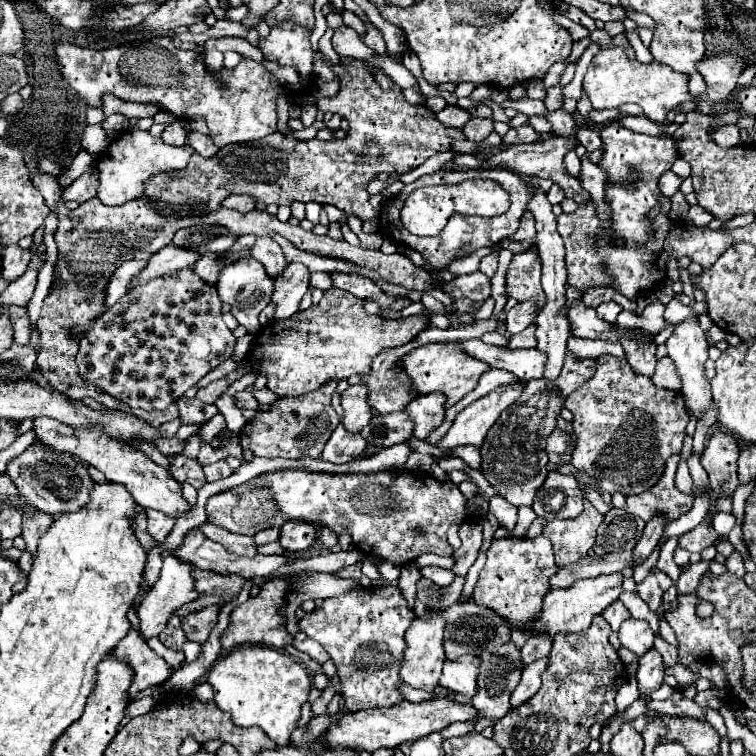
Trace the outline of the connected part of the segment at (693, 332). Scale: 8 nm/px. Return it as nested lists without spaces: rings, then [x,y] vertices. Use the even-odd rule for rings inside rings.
[[[690,316],[688,320],[676,324],[672,336],[666,340],[666,348],[668,348],[668,356],[674,360],[676,370],[682,378],[682,396],[686,398],[694,416],[700,416],[706,408],[712,406],[712,394],[710,394],[708,380],[704,376],[704,362],[708,360],[708,342],[706,342],[706,336],[698,324],[698,318]]]

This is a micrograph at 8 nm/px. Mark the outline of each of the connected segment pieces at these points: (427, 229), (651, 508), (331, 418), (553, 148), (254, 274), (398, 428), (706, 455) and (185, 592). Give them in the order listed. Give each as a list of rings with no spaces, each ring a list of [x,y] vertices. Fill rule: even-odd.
[[[464,180],[460,184],[452,186],[428,186],[428,188],[418,188],[414,190],[400,212],[400,220],[404,228],[410,234],[416,236],[438,236],[450,216],[454,214],[464,214],[464,216],[500,216],[510,208],[510,196],[508,192],[494,180]]]
[[[679,455],[669,457],[665,462],[664,474],[656,486],[642,494],[626,496],[624,510],[636,518],[642,518],[644,522],[648,522],[654,514],[664,514],[668,520],[676,520],[686,514],[694,504],[694,496],[680,492],[675,486],[679,462]]]
[[[332,380],[310,394],[298,398],[282,398],[268,410],[260,410],[256,418],[248,422],[240,432],[242,448],[248,448],[254,452],[254,456],[262,458],[320,458],[322,446],[328,442],[330,434],[340,424],[340,418],[330,404],[334,390],[336,382]]]
[[[576,126],[576,130],[570,134],[570,136],[562,136],[562,138],[556,138],[556,140],[544,140],[544,142],[538,142],[538,144],[520,144],[520,146],[510,146],[508,150],[500,152],[500,154],[494,154],[492,158],[486,160],[488,168],[506,168],[506,170],[512,170],[516,172],[518,176],[540,176],[540,178],[548,178],[552,180],[554,184],[558,184],[566,198],[572,198],[576,204],[582,204],[582,202],[588,202],[590,200],[590,194],[580,186],[580,182],[576,178],[570,178],[566,174],[566,166],[564,166],[564,156],[576,148],[578,140],[576,140],[576,132],[580,130],[580,126]]]
[[[252,256],[240,258],[232,264],[226,264],[220,280],[218,280],[218,296],[222,302],[228,302],[232,306],[232,314],[234,318],[240,322],[240,326],[244,326],[248,332],[258,332],[260,324],[258,324],[258,314],[270,304],[270,298],[274,294],[274,282],[272,278],[266,274],[264,266],[254,260]]]
[[[396,412],[396,414],[384,414],[374,418],[360,434],[368,440],[370,446],[378,448],[388,448],[394,444],[402,444],[412,438],[414,422],[410,422],[406,412]]]
[[[716,428],[710,434],[700,464],[710,476],[710,484],[716,498],[732,496],[736,486],[740,484],[736,476],[738,454],[740,454],[740,442],[738,438],[734,438],[734,434],[726,434],[726,430],[720,428]]]
[[[164,552],[162,554],[162,572],[158,582],[152,586],[152,590],[144,596],[142,604],[138,606],[138,618],[140,618],[140,634],[144,640],[158,636],[164,626],[168,624],[170,616],[182,608],[188,602],[194,602],[198,598],[198,594],[194,594],[194,578],[190,578],[190,564],[178,560],[174,554]]]

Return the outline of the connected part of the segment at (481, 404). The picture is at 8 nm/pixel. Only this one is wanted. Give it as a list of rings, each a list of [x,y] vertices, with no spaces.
[[[514,382],[508,386],[502,386],[498,390],[492,390],[490,394],[478,398],[470,406],[466,406],[454,420],[454,426],[450,432],[438,442],[438,448],[444,452],[450,452],[454,446],[480,446],[488,428],[498,420],[502,410],[514,404],[514,400],[520,398],[522,390],[526,388],[526,382]]]

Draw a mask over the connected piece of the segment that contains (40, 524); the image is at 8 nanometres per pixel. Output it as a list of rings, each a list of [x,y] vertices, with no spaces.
[[[24,514],[22,516],[22,538],[26,542],[26,550],[34,556],[36,554],[36,546],[38,546],[38,538],[46,532],[46,528],[50,528],[54,516],[52,514]]]

